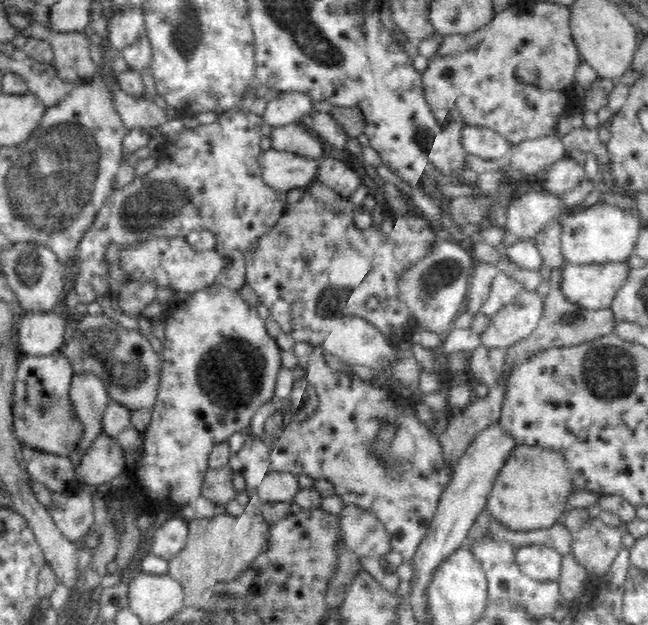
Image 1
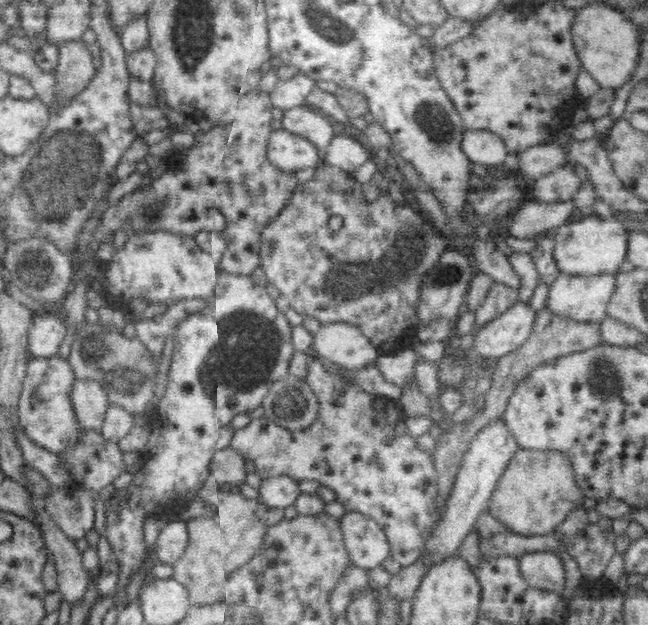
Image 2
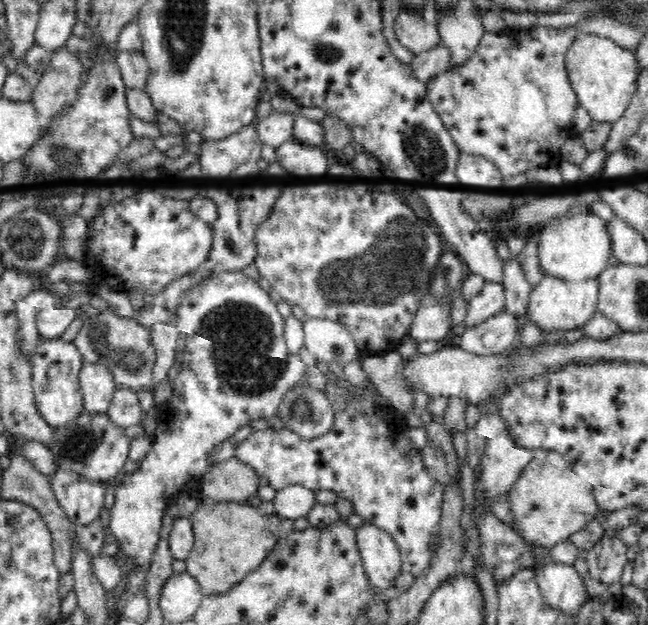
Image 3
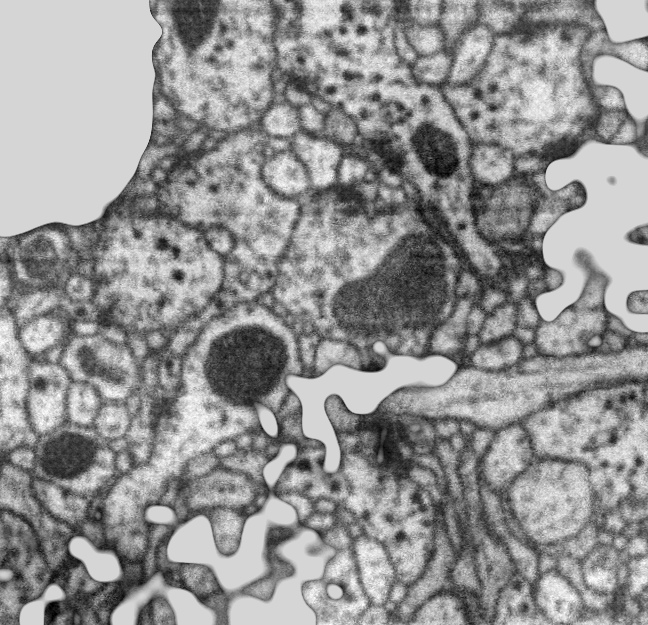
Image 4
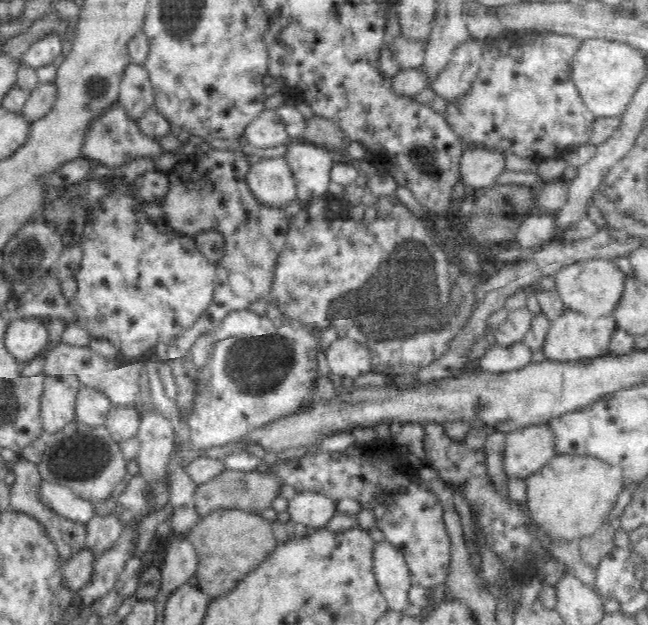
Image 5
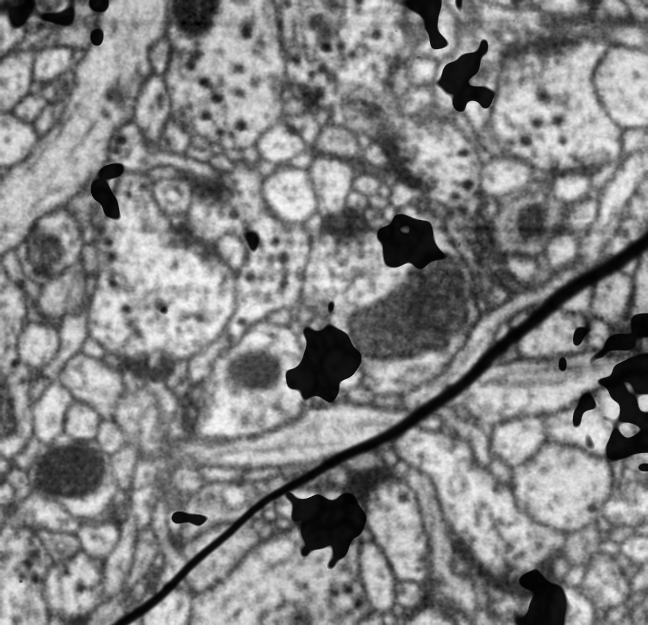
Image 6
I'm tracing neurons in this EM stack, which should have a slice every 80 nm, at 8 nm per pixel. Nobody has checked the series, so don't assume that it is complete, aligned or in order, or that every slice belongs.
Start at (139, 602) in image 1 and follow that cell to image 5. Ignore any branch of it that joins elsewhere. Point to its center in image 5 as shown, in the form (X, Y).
(185, 610)

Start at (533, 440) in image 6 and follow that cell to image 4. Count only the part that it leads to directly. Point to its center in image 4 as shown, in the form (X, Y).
(512, 452)

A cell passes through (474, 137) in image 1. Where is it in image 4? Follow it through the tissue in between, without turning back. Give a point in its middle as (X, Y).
(494, 165)

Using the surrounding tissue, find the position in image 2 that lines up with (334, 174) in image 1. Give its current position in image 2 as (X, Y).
(341, 149)

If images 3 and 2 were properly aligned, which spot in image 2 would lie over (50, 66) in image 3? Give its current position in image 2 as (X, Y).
(59, 73)

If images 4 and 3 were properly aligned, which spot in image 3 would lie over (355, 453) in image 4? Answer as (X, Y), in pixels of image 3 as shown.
(365, 445)

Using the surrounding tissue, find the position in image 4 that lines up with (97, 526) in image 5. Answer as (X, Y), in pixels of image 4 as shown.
(85, 528)

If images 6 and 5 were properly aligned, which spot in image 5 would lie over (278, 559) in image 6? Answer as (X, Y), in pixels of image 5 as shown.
(297, 566)

